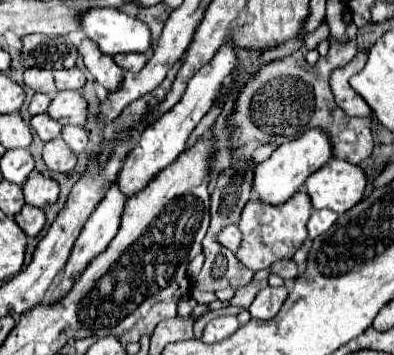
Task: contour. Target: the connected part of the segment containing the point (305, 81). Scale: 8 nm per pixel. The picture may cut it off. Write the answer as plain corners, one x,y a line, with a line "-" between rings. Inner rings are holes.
302,50
294,52
288,58
270,62
262,66
244,86
238,96
236,112
232,116
232,126
240,128
240,146
250,140
272,142
276,146
294,140
298,132
306,132
306,128
320,126
330,134
334,142
334,156
360,164
364,158
372,154
372,118
352,118
344,114
330,92
330,60
324,56
316,62
316,66
308,66

